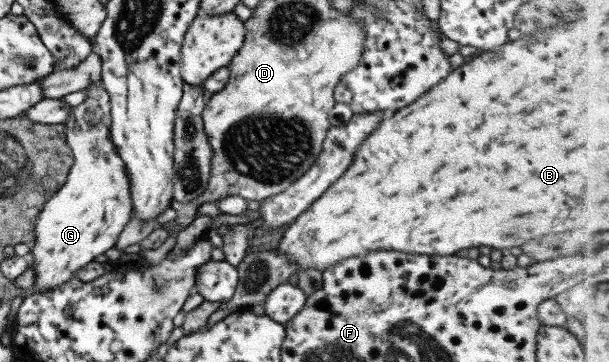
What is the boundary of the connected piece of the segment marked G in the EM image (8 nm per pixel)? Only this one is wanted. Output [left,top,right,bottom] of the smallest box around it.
[29,81,133,292]

